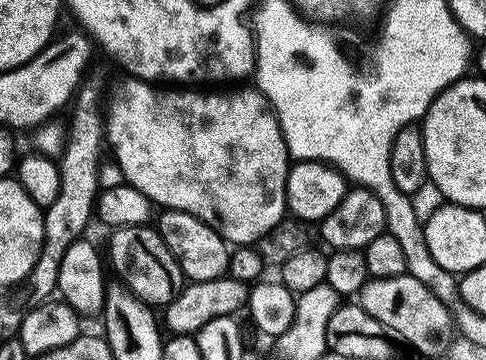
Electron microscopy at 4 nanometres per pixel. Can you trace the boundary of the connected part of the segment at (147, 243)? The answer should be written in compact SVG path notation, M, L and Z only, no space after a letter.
M127 225L113 234L112 245L113 241L114 265L119 273L117 276L140 300L151 307L165 307L178 298L184 288L182 269L172 251L168 251L157 228L150 225Z

